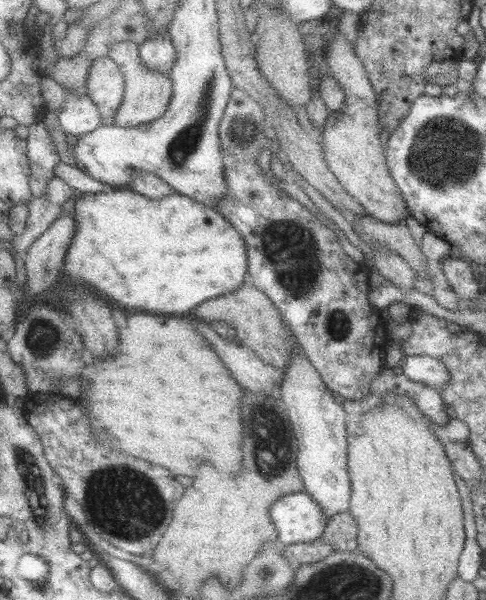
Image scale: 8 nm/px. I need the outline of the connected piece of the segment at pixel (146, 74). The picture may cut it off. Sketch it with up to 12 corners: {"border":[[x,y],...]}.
{"border":[[112,43],[127,76],[115,124],[136,128],[166,116],[172,76],[144,65],[141,45]]}

